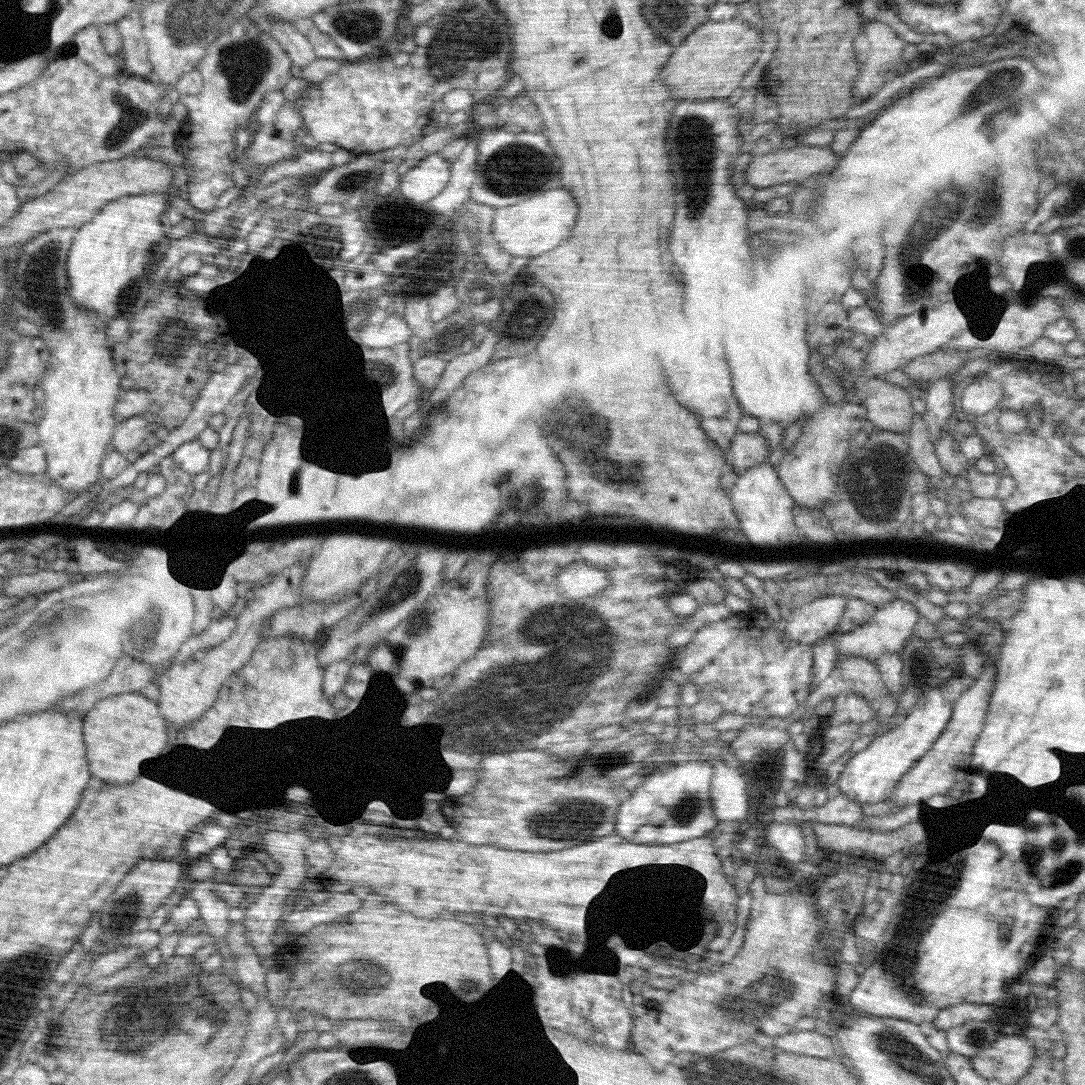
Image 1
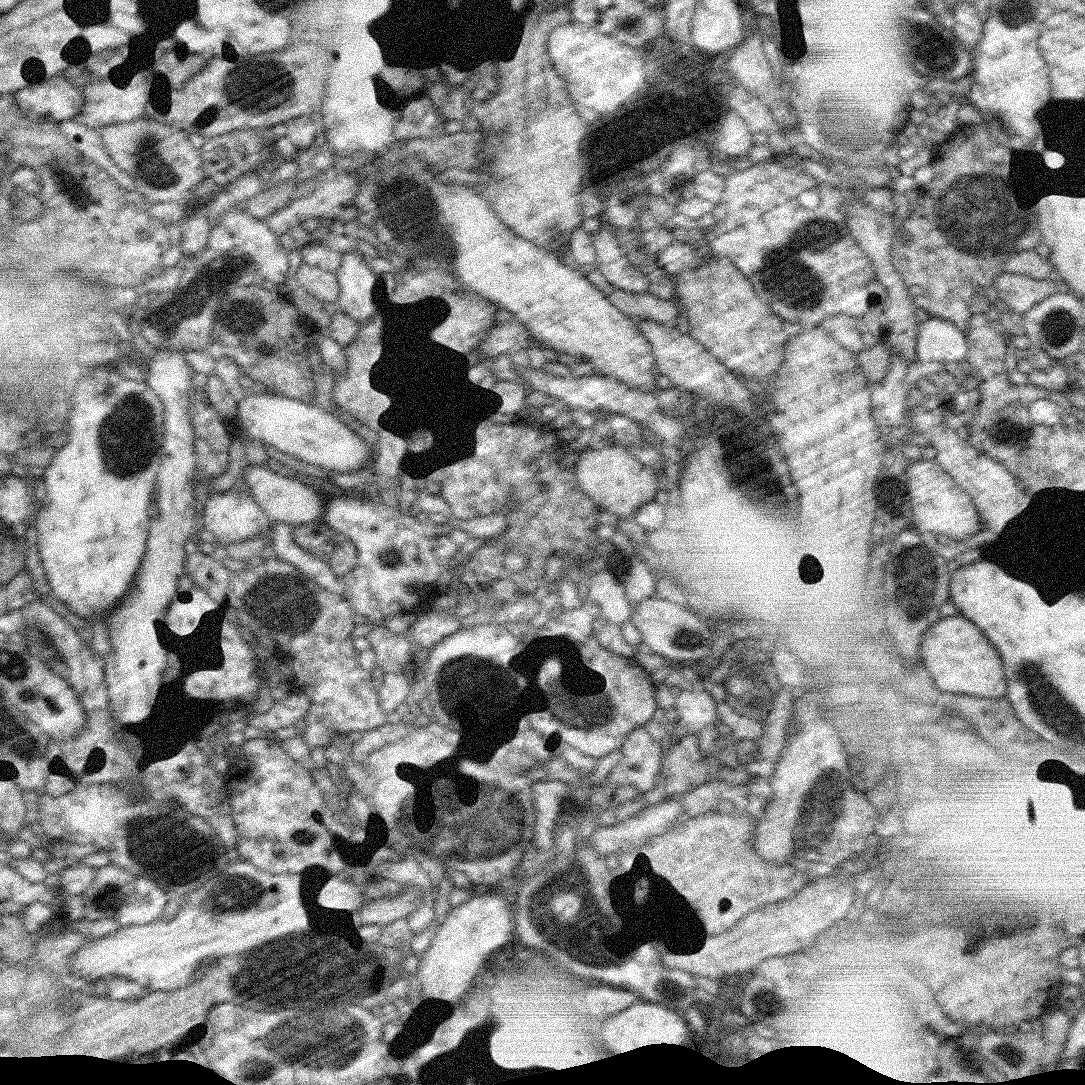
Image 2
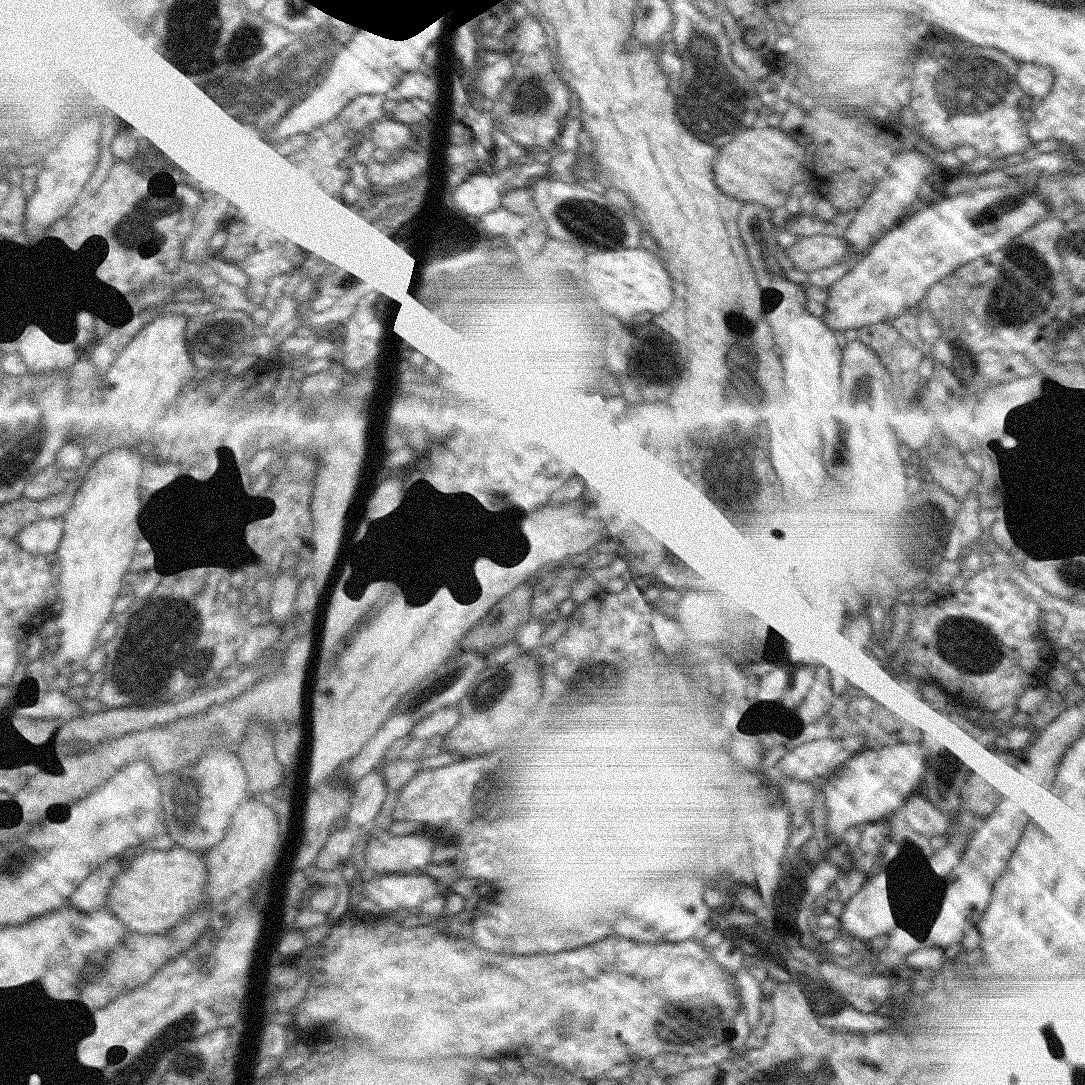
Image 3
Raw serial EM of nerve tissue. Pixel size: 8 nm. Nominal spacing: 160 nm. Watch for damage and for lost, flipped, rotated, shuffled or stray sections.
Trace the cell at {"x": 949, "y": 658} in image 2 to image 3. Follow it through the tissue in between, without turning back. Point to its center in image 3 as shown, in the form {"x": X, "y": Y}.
{"x": 149, "y": 894}

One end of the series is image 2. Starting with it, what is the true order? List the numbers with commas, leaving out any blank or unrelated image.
2, 1, 3

